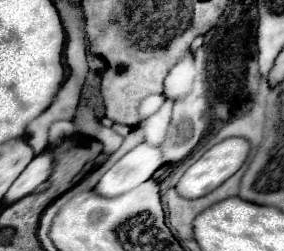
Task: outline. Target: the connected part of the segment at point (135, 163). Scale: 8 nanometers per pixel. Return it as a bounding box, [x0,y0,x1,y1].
[94,142,162,196]

